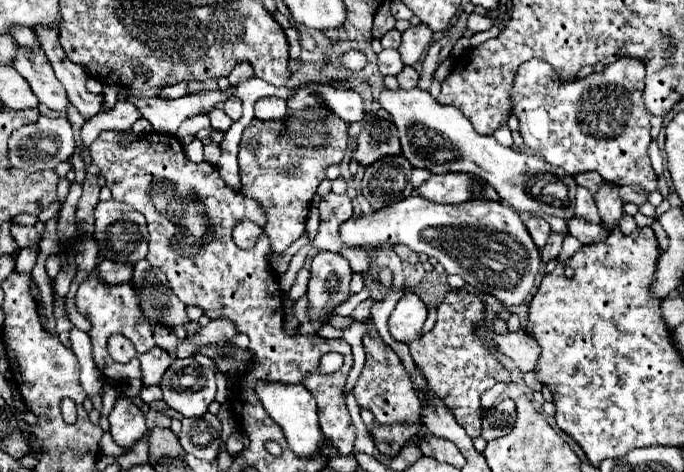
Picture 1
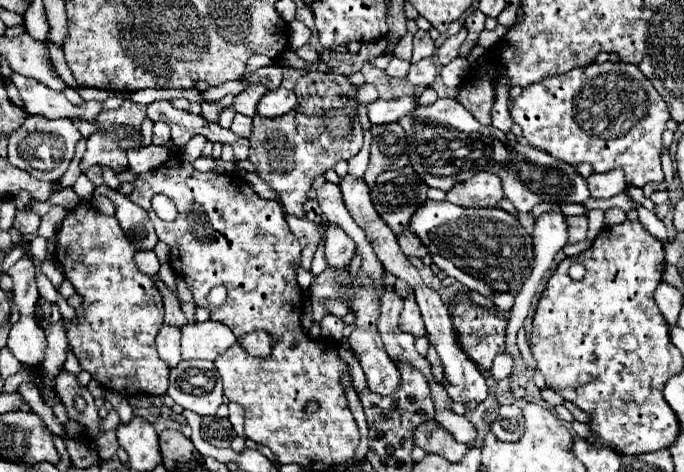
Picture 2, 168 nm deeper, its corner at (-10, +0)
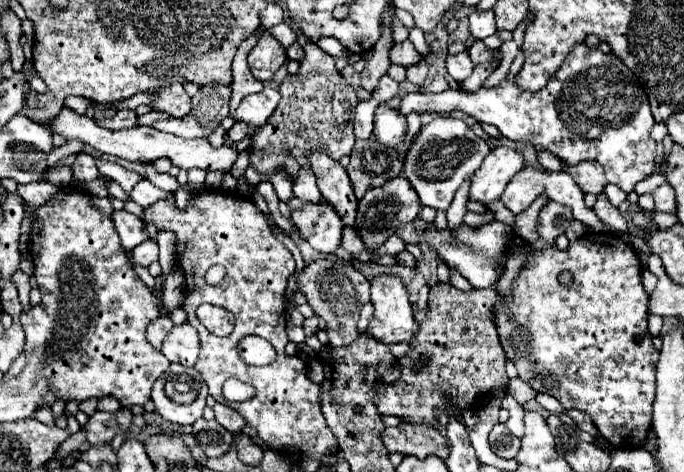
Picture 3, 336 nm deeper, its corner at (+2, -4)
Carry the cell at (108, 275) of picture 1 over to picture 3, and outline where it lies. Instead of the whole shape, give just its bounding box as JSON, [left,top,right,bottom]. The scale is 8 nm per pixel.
[132,240,158,268]

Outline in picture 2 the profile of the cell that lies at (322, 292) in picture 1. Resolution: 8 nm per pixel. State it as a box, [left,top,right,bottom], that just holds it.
[324,224,356,268]

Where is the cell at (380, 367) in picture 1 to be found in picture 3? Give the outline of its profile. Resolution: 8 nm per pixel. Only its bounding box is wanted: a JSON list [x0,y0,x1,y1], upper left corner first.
[298,258,370,346]

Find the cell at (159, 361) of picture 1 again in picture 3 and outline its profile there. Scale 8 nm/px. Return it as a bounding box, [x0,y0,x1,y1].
[146,316,174,350]

